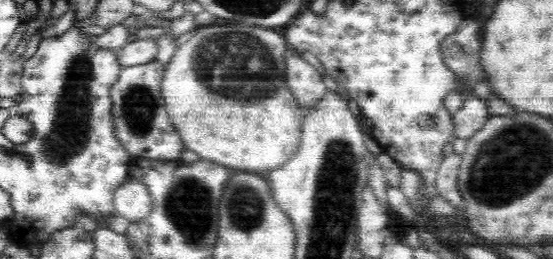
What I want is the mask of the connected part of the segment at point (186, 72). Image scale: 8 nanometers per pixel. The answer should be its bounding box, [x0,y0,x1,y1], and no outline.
[161,21,306,173]

